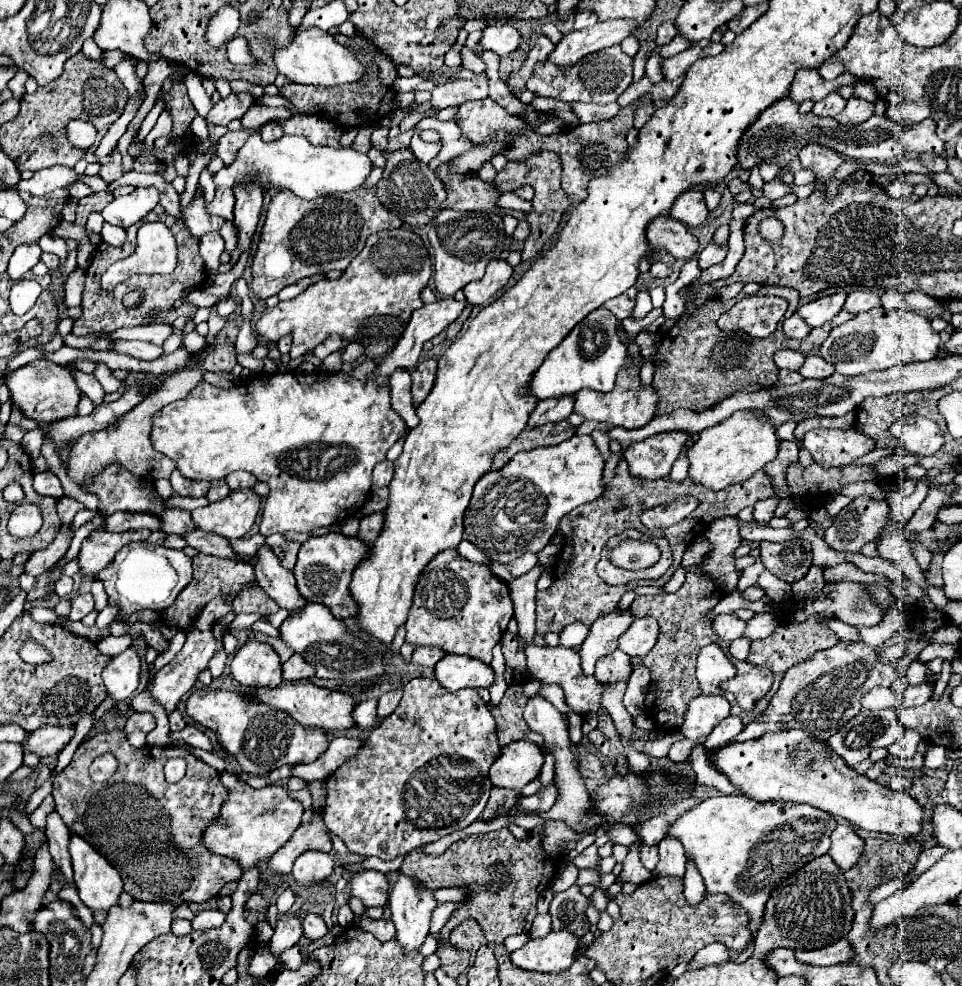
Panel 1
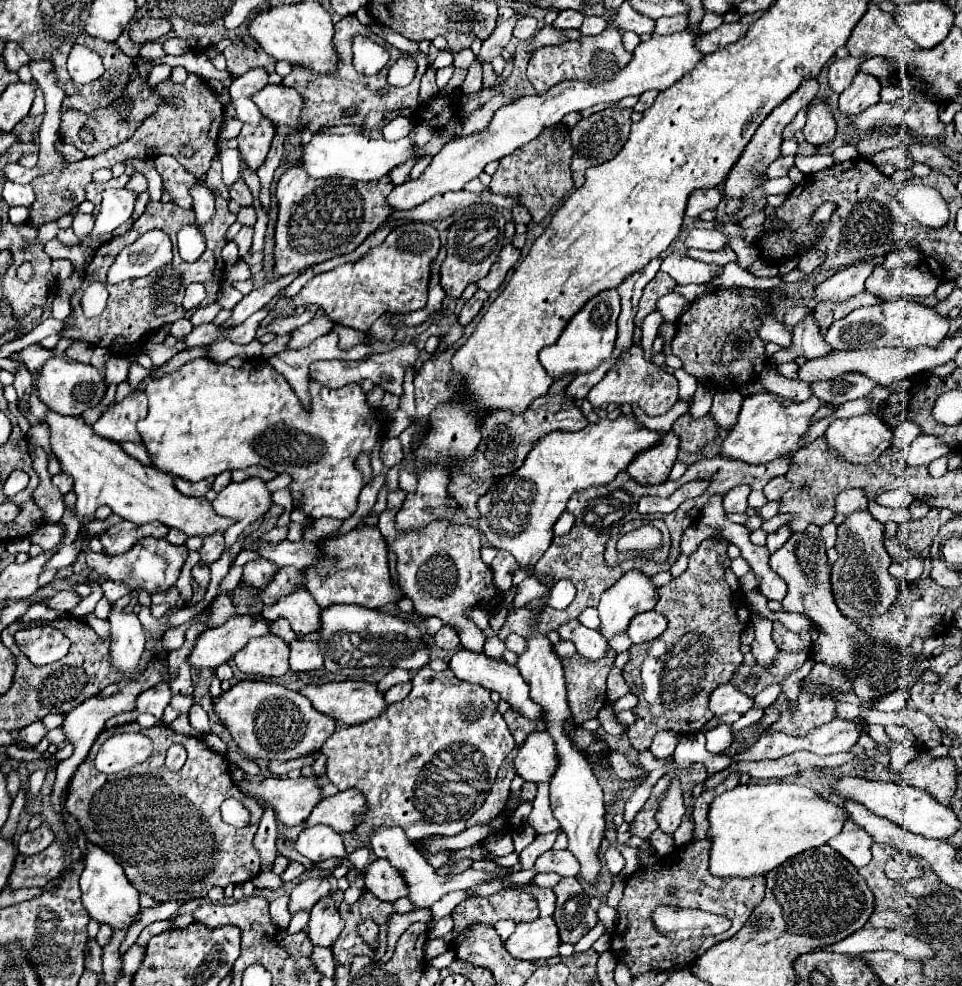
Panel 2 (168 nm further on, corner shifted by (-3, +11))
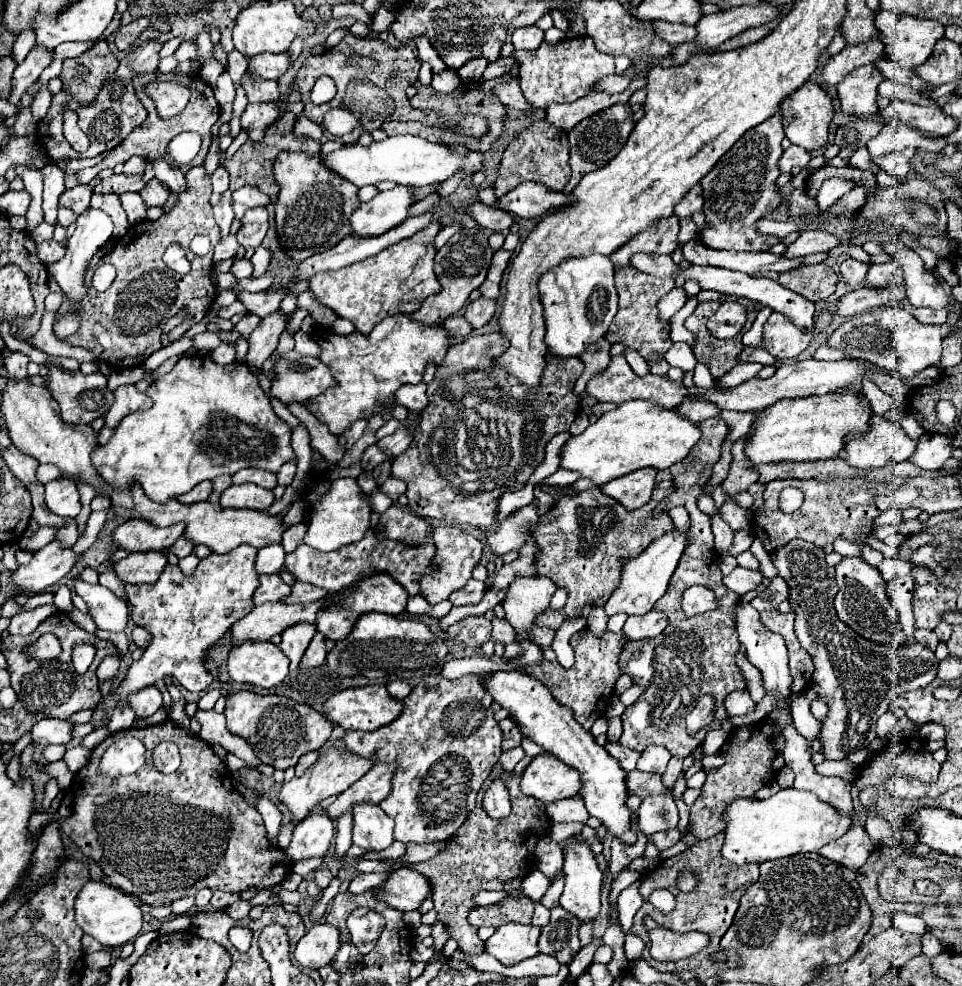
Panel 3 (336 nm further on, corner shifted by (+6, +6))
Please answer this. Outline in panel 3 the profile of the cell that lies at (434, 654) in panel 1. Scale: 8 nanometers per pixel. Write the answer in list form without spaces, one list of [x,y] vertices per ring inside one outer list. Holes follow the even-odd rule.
[[[476,615],[476,617],[466,617],[458,623],[454,623],[448,629],[448,639],[456,639],[456,641],[464,641],[470,647],[481,647],[490,640],[491,621],[486,619],[484,615]]]

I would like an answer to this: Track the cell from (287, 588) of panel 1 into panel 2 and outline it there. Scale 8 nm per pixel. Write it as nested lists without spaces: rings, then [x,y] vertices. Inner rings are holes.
[[[303,586],[281,596],[275,606],[263,606],[263,616],[287,618],[295,634],[309,634],[319,628],[319,606]]]

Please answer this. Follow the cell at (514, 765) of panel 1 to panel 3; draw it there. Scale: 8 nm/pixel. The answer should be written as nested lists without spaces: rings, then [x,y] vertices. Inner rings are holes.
[[[538,755],[522,773],[522,793],[552,803],[558,799],[568,799],[580,795],[582,781],[580,773],[554,755]]]

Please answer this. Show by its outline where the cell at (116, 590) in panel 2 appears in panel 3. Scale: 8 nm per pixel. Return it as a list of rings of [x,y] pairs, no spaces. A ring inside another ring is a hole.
[[[112,567],[100,573],[100,585],[108,587],[112,593],[116,593],[116,595],[118,595],[118,597],[122,597],[122,599],[126,599],[126,593],[124,593],[124,583],[118,579],[118,575],[114,573],[114,569],[112,569]]]

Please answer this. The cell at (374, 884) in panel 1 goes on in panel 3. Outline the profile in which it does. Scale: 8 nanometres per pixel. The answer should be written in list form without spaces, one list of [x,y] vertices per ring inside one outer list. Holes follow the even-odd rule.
[[[402,867],[390,873],[388,881],[380,891],[376,891],[376,895],[398,911],[414,911],[432,895],[432,885],[418,871]]]

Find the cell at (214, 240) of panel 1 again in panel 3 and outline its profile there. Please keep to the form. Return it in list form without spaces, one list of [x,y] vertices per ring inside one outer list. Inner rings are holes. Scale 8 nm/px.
[[[166,159],[148,161],[143,177],[146,177],[146,182],[158,177],[158,181],[166,183],[172,193],[182,193],[182,189],[186,189],[186,179],[184,179],[182,169],[168,163]]]

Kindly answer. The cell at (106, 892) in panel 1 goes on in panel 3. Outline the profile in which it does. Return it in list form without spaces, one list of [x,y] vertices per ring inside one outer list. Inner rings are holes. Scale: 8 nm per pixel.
[[[88,881],[76,901],[76,923],[86,935],[92,935],[102,945],[120,947],[132,941],[142,929],[142,911],[134,903],[132,895],[126,895],[100,881]]]

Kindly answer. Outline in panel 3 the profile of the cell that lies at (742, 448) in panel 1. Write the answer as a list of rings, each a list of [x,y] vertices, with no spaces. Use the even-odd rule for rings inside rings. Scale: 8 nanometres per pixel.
[[[838,389],[826,395],[782,399],[760,411],[746,441],[746,455],[754,465],[774,461],[836,459],[850,437],[862,437],[870,429],[872,407],[858,389]]]

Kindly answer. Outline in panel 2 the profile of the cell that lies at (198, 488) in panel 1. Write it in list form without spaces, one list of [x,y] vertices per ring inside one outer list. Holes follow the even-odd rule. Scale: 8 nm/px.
[[[175,478],[175,486],[179,492],[183,492],[185,496],[203,496],[213,484],[213,478],[207,478],[207,480],[201,480],[201,482],[189,482],[189,480],[183,480],[183,478]]]

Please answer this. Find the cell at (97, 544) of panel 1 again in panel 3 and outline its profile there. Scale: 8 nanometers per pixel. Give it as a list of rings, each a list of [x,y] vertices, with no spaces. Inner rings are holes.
[[[128,519],[122,523],[112,539],[118,547],[134,553],[134,551],[162,551],[176,543],[176,539],[184,533],[184,523],[176,523],[170,527],[156,527],[146,519]]]

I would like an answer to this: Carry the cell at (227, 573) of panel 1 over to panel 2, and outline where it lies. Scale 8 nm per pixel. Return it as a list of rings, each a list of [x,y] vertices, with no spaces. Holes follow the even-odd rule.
[[[257,558],[257,560],[247,562],[243,566],[243,578],[241,578],[241,582],[243,584],[251,584],[251,586],[255,586],[255,588],[261,590],[275,576],[275,572],[277,572],[277,566],[275,564],[271,564],[269,560]]]

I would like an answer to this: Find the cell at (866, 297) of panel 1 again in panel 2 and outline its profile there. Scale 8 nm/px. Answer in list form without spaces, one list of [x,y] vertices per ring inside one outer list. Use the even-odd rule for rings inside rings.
[[[903,266],[897,270],[875,268],[865,282],[865,290],[879,296],[881,300],[893,298],[913,298],[935,294],[939,280],[929,272],[919,272],[913,266]]]

